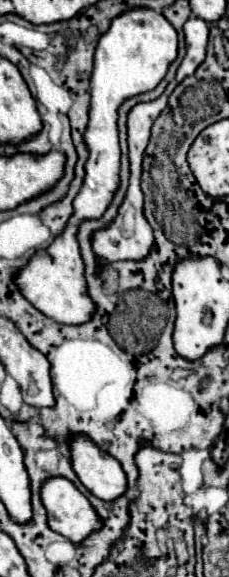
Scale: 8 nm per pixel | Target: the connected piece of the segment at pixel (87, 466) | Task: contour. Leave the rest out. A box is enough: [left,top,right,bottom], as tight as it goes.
[71,435,127,501]

